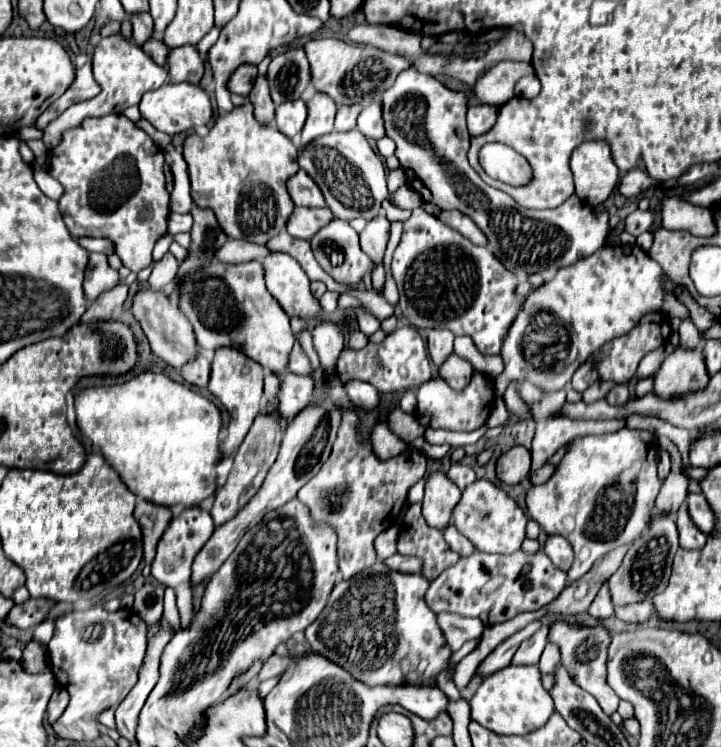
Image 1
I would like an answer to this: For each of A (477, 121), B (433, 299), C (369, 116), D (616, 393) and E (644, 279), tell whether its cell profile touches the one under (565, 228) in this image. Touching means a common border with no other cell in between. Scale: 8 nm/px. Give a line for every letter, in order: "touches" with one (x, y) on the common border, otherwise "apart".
A: touches (466, 120)
B: touches (502, 262)
C: touches (382, 116)
D: apart
E: touches (581, 258)

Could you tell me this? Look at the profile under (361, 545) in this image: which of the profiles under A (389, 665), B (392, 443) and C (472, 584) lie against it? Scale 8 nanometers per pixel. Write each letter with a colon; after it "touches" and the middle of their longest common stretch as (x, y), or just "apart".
A: touches (359, 571)
B: touches (380, 458)
C: apart

